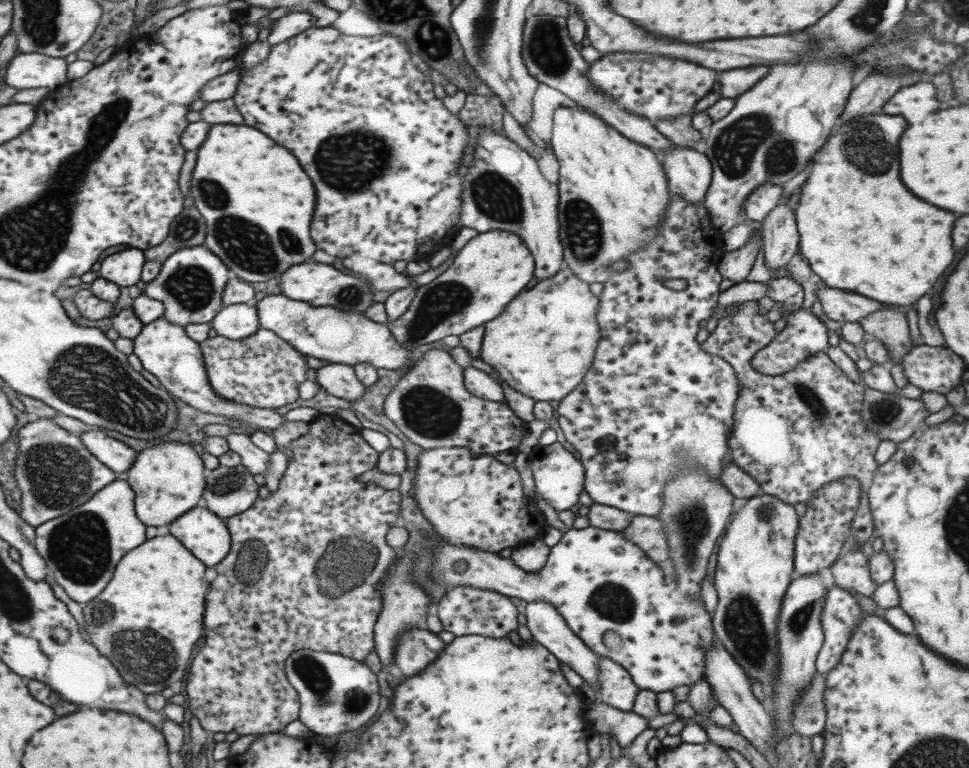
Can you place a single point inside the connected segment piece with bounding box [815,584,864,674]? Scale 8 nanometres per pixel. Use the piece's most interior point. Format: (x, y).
(841, 614)

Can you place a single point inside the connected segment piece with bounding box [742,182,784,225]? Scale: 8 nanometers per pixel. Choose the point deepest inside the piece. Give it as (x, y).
(758, 204)

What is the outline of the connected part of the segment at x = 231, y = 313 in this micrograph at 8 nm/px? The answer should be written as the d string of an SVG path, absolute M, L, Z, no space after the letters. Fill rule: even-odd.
M254 303L224 306L212 318L217 334L230 340L248 338L260 329L258 311Z

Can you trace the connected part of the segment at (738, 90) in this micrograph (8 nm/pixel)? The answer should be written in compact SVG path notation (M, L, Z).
M748 66L748 68L736 68L726 70L718 80L721 84L721 96L735 99L737 96L750 90L758 80L762 80L770 72L768 66Z

